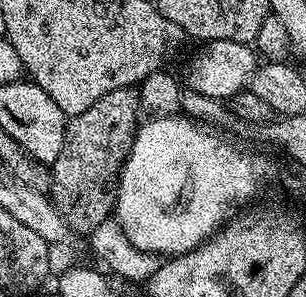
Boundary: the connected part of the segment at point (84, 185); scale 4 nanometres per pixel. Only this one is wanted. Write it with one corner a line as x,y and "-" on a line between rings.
129,87
102,95
89,109
68,119
61,151
50,165
53,186
49,195
76,235
89,236
112,215
119,176
138,132
140,118
139,93

